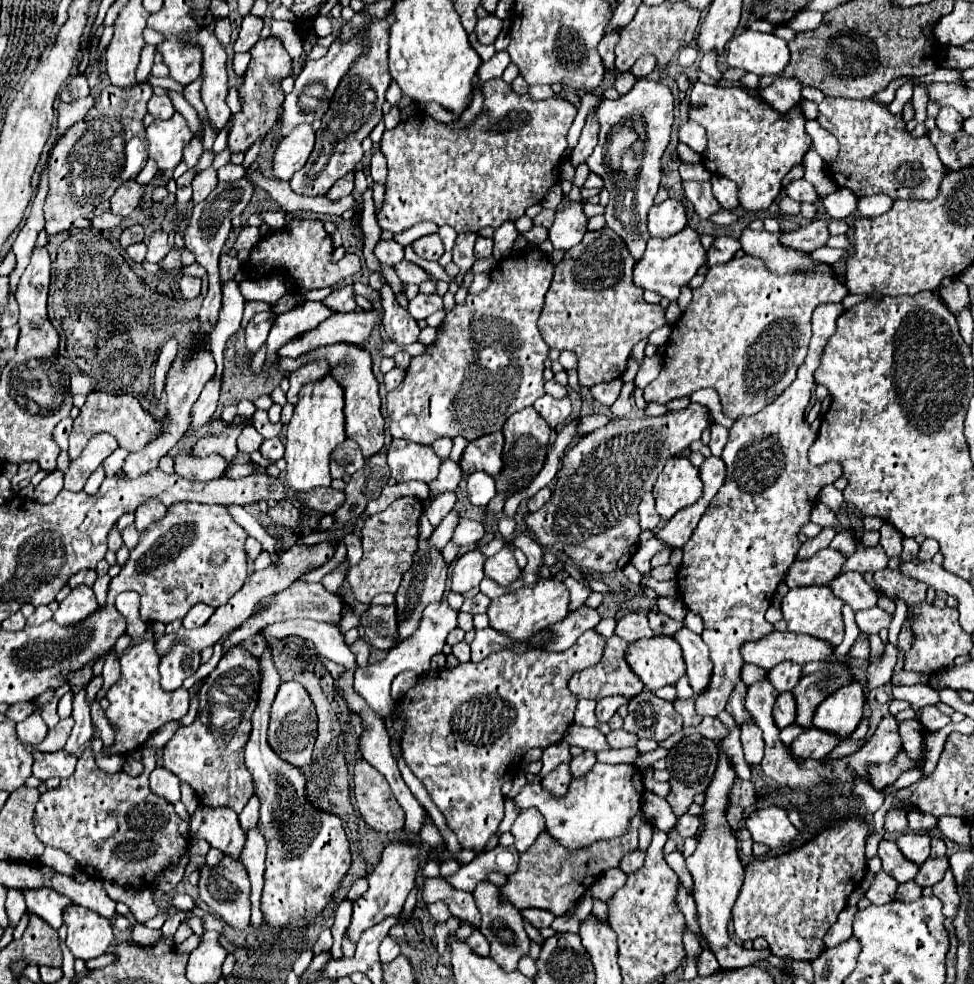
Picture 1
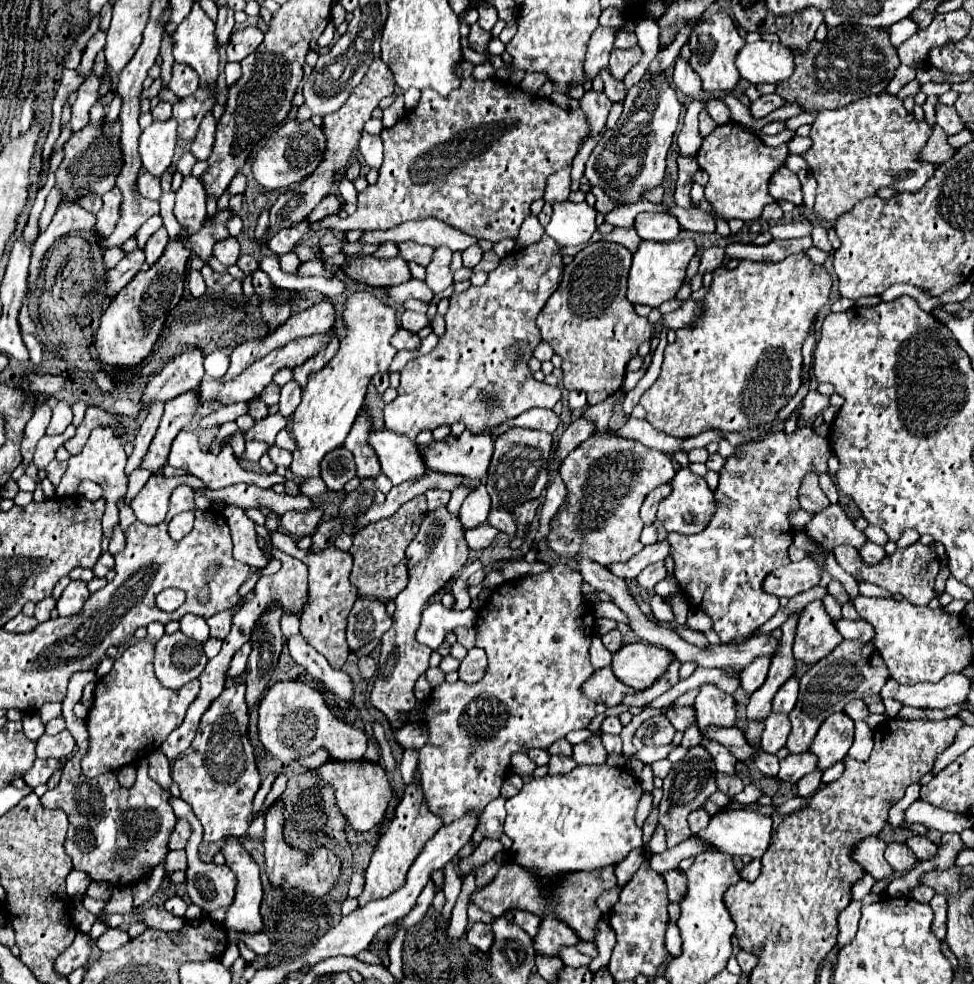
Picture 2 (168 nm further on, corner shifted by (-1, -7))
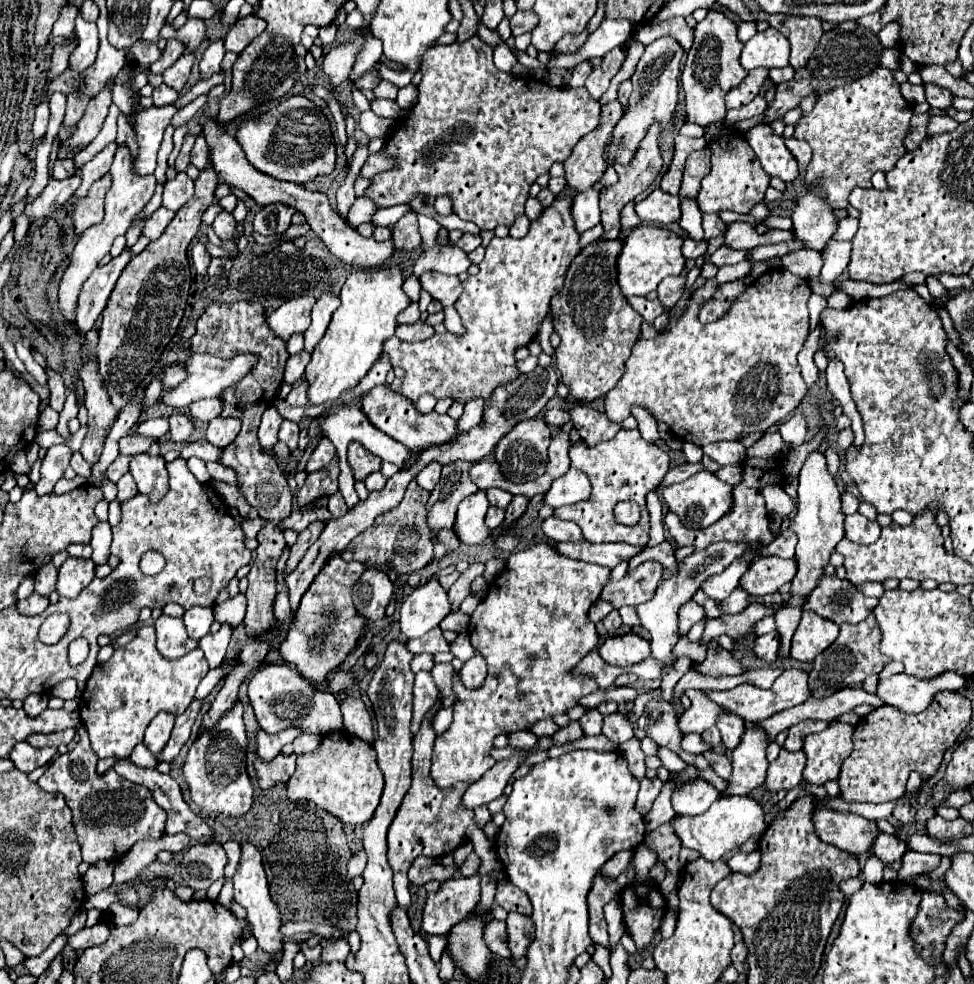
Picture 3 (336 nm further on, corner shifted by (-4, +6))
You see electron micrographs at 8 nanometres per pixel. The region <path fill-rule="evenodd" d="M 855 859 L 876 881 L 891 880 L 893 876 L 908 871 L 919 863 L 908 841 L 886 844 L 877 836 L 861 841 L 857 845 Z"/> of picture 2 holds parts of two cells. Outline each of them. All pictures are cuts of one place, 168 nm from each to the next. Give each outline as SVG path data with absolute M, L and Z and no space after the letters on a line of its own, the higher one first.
M877 836L861 841L855 850L855 859L860 862L866 873L869 873L876 881L891 880L897 875L893 867L886 861L884 854L887 844Z
M908 841L900 843L890 842L887 844L884 858L898 873L908 871L908 869L912 869L916 863L919 863L919 859L916 857Z

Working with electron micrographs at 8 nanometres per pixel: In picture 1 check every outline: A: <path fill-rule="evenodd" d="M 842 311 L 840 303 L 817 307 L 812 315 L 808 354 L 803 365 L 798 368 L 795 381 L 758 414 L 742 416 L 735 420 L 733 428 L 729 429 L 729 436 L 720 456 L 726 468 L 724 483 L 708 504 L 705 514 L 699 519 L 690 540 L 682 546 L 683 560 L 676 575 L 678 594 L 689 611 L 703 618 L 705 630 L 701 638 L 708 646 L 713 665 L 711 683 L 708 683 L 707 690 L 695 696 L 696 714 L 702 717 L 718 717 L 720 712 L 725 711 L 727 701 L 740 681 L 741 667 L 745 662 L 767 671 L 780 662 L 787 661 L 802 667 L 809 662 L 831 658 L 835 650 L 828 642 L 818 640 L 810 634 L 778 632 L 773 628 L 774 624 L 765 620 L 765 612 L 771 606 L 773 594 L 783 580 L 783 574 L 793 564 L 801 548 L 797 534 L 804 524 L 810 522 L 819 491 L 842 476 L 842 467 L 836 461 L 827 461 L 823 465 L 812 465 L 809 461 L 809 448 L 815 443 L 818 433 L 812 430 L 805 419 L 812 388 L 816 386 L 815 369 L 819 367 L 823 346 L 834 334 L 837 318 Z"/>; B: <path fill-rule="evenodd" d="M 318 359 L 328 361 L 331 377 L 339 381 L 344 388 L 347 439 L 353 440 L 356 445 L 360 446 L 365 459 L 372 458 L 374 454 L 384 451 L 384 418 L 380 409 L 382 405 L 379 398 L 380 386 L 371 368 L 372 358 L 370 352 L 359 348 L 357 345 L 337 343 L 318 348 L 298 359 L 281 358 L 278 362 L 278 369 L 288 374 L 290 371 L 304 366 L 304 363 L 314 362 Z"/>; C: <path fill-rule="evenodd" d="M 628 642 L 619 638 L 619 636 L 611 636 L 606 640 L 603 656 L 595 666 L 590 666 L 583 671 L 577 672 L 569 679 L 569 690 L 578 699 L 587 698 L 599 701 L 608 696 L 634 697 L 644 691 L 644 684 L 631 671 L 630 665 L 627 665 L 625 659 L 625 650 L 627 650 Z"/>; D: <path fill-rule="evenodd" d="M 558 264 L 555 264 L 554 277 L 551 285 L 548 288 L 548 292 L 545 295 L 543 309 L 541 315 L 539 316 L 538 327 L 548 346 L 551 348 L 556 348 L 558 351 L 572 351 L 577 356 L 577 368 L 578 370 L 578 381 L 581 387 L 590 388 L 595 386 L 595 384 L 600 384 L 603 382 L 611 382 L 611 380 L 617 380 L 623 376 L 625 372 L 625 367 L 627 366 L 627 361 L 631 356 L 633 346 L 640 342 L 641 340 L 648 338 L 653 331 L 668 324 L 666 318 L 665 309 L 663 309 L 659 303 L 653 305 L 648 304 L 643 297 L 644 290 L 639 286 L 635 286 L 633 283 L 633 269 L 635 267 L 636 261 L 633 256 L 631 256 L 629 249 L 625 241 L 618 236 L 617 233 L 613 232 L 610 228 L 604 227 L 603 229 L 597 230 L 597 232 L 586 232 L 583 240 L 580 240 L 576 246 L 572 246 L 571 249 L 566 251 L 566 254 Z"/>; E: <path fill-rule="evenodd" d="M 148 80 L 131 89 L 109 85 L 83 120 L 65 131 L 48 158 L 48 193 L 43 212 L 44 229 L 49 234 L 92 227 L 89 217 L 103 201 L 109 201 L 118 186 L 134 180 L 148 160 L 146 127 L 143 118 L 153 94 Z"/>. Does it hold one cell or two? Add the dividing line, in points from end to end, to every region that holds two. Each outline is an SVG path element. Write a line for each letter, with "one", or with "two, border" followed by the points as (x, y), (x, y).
A: two, border (774, 629), (757, 640), (747, 641), (741, 647), (741, 659), (744, 662)
B: one
C: one
D: one
E: one

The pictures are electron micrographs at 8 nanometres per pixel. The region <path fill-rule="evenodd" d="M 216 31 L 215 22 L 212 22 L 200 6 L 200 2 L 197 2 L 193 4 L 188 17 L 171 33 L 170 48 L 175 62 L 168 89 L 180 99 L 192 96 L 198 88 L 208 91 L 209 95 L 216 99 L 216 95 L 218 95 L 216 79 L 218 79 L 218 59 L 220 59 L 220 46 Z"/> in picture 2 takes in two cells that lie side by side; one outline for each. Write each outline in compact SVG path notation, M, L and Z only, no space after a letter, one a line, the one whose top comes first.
M197 2L193 4L188 17L180 25L177 25L176 30L173 30L170 38L170 48L175 62L190 65L196 71L199 78L199 88L208 91L209 95L215 99L216 95L218 95L216 79L218 79L218 59L220 59L220 46L216 31L215 22L212 22L208 14L200 6L200 2Z
M174 62L168 89L180 99L184 99L192 96L198 88L199 78L196 71L190 65Z

